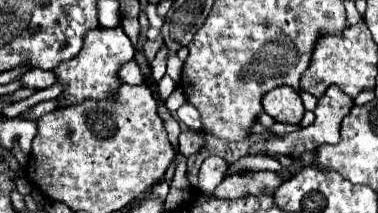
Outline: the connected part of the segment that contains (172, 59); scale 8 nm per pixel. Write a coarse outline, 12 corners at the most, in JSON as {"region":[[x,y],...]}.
{"region":[[176,54],[168,57],[168,74],[176,86],[181,84],[184,63]]}

